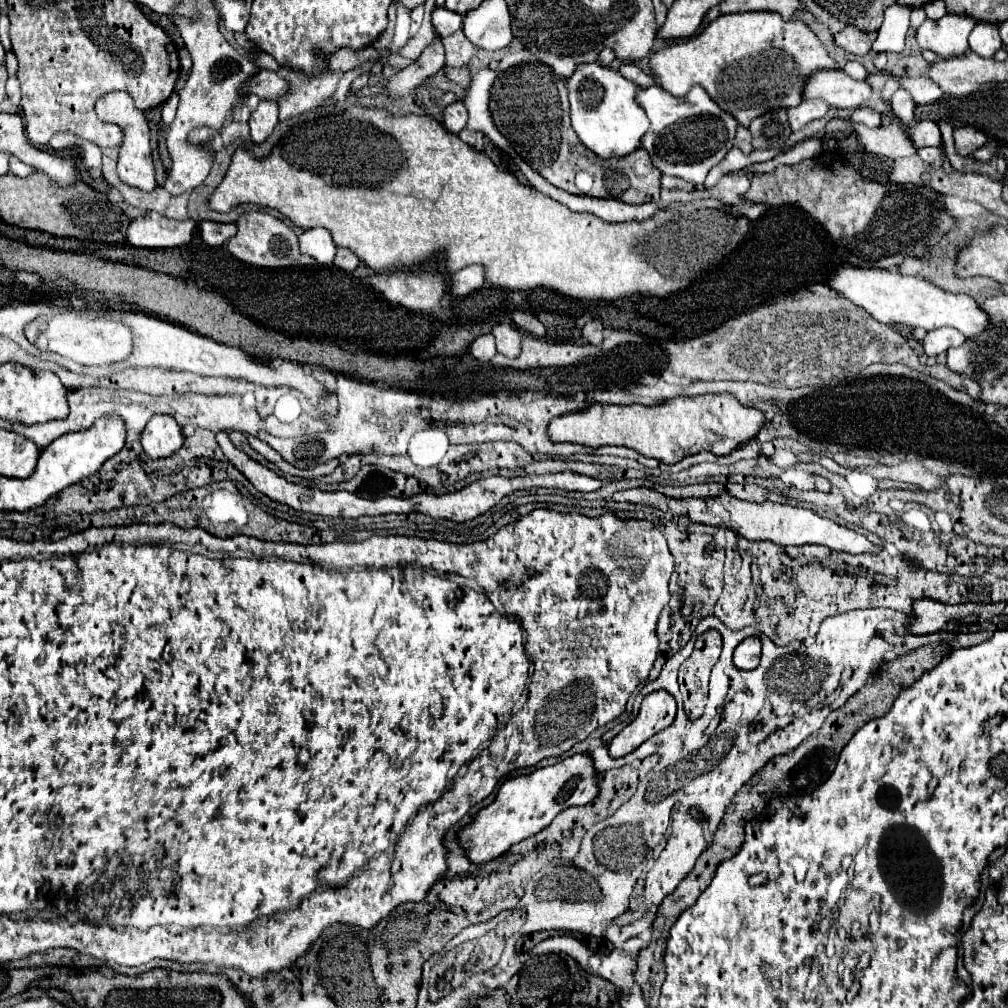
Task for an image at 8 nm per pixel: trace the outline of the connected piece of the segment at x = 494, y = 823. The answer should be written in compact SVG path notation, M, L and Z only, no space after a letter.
M574 754L562 762L546 768L538 768L528 776L508 778L496 800L478 812L474 822L460 832L460 844L466 848L468 858L476 864L498 858L510 846L524 838L530 838L550 826L550 822L570 806L584 806L598 796L598 774L592 768L588 754Z

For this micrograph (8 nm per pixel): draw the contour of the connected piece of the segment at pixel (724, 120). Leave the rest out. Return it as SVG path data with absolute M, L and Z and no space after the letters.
M654 84L650 88L640 88L636 102L644 108L650 120L650 130L640 140L640 146L650 152L652 162L666 176L676 176L690 184L702 184L708 170L734 146L736 120L720 110L700 86L684 98L674 98L670 92L664 92L664 88Z

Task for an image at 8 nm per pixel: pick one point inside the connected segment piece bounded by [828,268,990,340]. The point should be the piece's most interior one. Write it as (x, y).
(891, 298)

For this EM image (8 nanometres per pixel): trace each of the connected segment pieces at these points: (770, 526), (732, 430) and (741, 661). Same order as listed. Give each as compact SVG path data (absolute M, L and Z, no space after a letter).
M630 488L630 490L620 490L614 492L616 502L634 502L634 504L646 504L652 508L658 508L662 512L672 512L680 516L688 516L692 522L708 524L708 526L718 526L736 532L738 536L744 536L748 540L770 540L778 546L802 546L802 544L822 544L828 546L830 550L842 550L848 554L862 554L862 552L878 552L880 546L872 544L866 536L844 528L828 518L822 518L814 514L812 510L790 506L790 504L774 504L774 502L746 502L730 494L722 494L716 498L684 498L684 500L674 500L668 498L652 488Z
M704 394L696 398L672 398L656 406L614 406L592 404L586 410L564 414L548 424L548 438L552 442L576 442L590 448L626 446L646 458L656 458L666 464L676 464L690 454L702 450L712 454L730 454L740 444L756 436L764 424L764 414L756 408L742 406L730 394Z
M756 636L744 638L734 650L734 664L740 670L754 670L760 664L760 656L762 656L760 638Z

